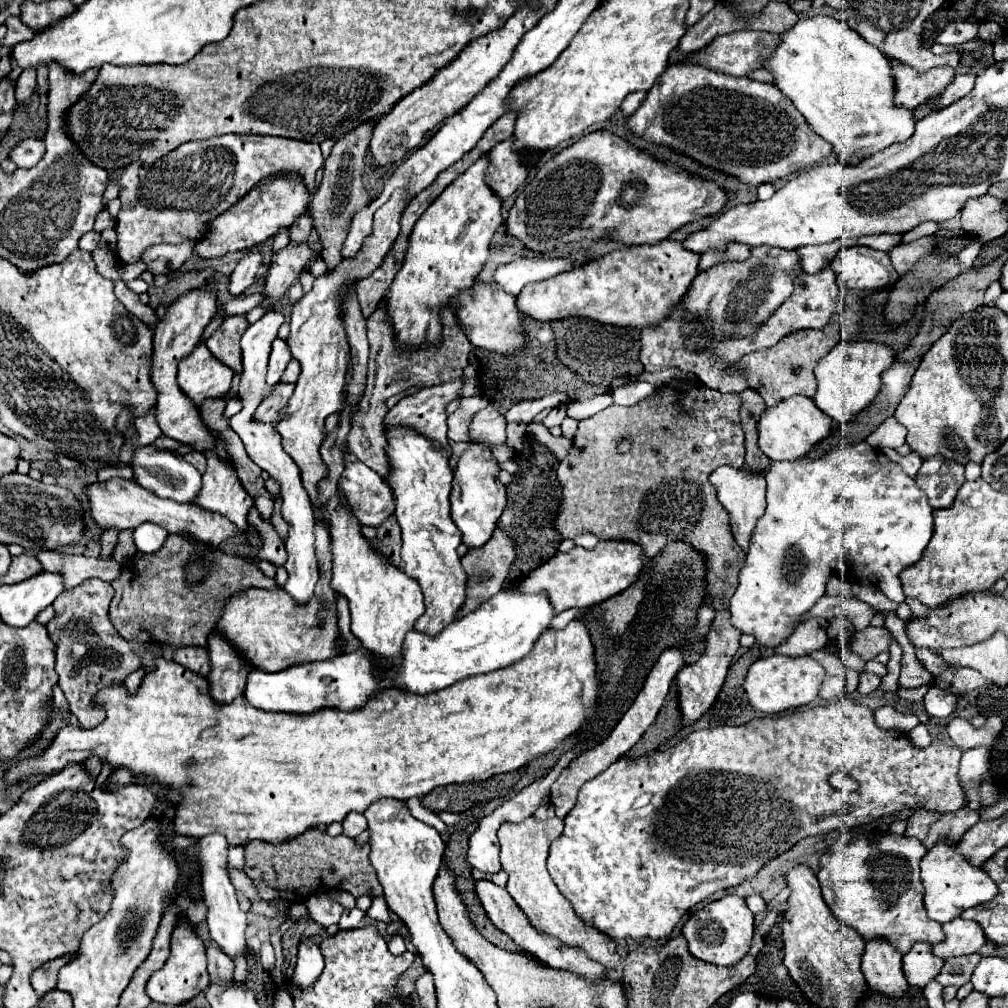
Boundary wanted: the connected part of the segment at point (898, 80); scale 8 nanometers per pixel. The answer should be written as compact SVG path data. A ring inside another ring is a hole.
M893 60L891 64L893 64L893 74L895 74L895 84L897 84L895 104L911 108L911 110L915 110L925 100L945 90L955 76L955 72L949 66L933 68L927 74L919 74L903 62Z

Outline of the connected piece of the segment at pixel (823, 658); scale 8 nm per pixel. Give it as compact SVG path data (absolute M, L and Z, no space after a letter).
M819 649L812 652L810 657L816 659L826 670L829 676L843 677L846 676L846 669L843 663L835 655L825 649Z

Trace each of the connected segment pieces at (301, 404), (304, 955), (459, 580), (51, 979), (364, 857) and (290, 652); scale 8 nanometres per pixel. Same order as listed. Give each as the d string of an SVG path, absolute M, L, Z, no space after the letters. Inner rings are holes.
M395 192L391 200L375 212L373 234L369 236L363 250L355 258L345 258L333 270L327 270L323 276L315 278L311 292L307 292L299 302L293 304L293 314L289 322L291 332L287 338L287 346L291 356L301 364L301 376L297 380L291 400L279 412L287 414L287 418L277 422L275 428L277 434L281 436L285 452L301 468L301 480L305 490L309 492L313 508L321 504L319 482L327 478L327 466L319 454L321 442L325 438L325 418L343 408L343 386L349 368L349 342L343 324L341 298L349 292L347 288L367 278L369 272L375 272L375 268L379 268L379 264L385 260L387 252L391 250L395 238L401 232L401 214L409 202L411 196L407 196L407 192Z
M311 938L303 940L299 944L299 954L297 954L297 966L295 966L295 976L291 978L293 988L309 988L319 974L323 972L323 954L319 952L319 944L313 942Z
M385 426L385 438L387 438L387 456L389 456L389 484L393 488L395 496L395 518L403 532L403 570L415 578L421 586L421 592L425 596L425 614L415 622L415 630L427 632L427 636L439 634L447 624L455 620L455 614L461 610L465 602L465 584L467 574L461 568L461 558L457 554L457 546L461 544L461 532L453 524L449 516L449 492L451 492L451 480L453 470L449 466L449 458L453 454L451 446L445 450L435 448L423 434L419 434L411 426Z
M69 954L61 956L61 958L55 958L55 960L49 960L47 964L43 964L43 968L37 968L31 974L31 986L39 996L47 994L49 990L53 990L57 986L57 972L63 964L67 964L67 960L71 960Z
M311 828L303 836L283 844L265 844L259 840L247 842L243 870L253 880L253 886L263 900L303 902L309 894L331 890L343 890L355 898L379 898L383 894L375 868L369 864L369 842L357 846L357 842L345 834L331 838L319 828Z
M249 588L235 594L227 604L225 612L217 624L239 650L239 654L267 672L279 672L293 664L307 664L317 660L327 660L339 654L339 628L337 628L337 602L323 602L313 596L307 604L295 604L283 588ZM327 608L327 616L321 618L319 612Z

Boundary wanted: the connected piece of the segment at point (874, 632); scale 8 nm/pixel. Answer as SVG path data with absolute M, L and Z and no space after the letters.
M865 628L855 632L853 638L853 652L863 660L873 660L879 652L889 648L891 634L887 628Z

